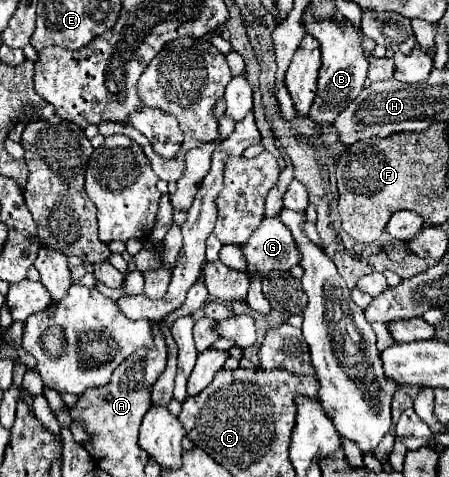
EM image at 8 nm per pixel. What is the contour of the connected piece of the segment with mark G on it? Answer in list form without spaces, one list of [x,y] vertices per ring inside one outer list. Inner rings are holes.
[[[264,218],[260,228],[250,236],[250,240],[242,244],[242,250],[248,260],[248,274],[260,274],[262,278],[270,270],[290,270],[300,262],[300,250],[296,248],[296,240],[278,218]]]

